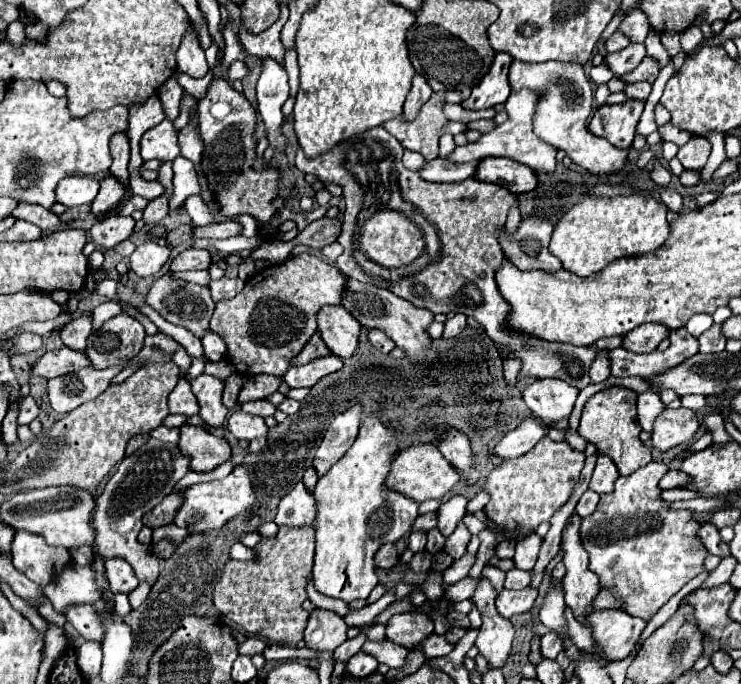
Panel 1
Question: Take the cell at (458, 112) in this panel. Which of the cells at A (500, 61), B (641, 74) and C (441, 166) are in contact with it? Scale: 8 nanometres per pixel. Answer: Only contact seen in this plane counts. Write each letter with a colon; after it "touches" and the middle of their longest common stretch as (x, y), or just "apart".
A: touches (475, 109)
B: apart
C: apart

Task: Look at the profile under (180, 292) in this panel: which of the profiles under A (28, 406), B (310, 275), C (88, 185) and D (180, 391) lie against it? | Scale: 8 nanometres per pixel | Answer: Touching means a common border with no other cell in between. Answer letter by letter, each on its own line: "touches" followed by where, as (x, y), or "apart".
A: apart
B: touches (211, 316)
C: apart
D: apart

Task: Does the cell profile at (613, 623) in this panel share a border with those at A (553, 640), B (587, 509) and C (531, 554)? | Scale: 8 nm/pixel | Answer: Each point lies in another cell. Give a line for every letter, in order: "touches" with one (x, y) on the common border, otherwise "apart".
A: apart
B: apart
C: apart

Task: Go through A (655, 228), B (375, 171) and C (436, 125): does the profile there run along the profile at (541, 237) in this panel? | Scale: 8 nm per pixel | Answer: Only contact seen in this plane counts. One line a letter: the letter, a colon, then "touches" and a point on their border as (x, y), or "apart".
A: touches (549, 249)
B: touches (499, 243)
C: apart

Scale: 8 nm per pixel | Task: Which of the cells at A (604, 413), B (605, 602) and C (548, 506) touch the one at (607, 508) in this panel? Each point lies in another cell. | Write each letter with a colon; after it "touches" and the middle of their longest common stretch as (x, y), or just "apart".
A: touches (637, 469)
B: touches (614, 595)
C: apart

